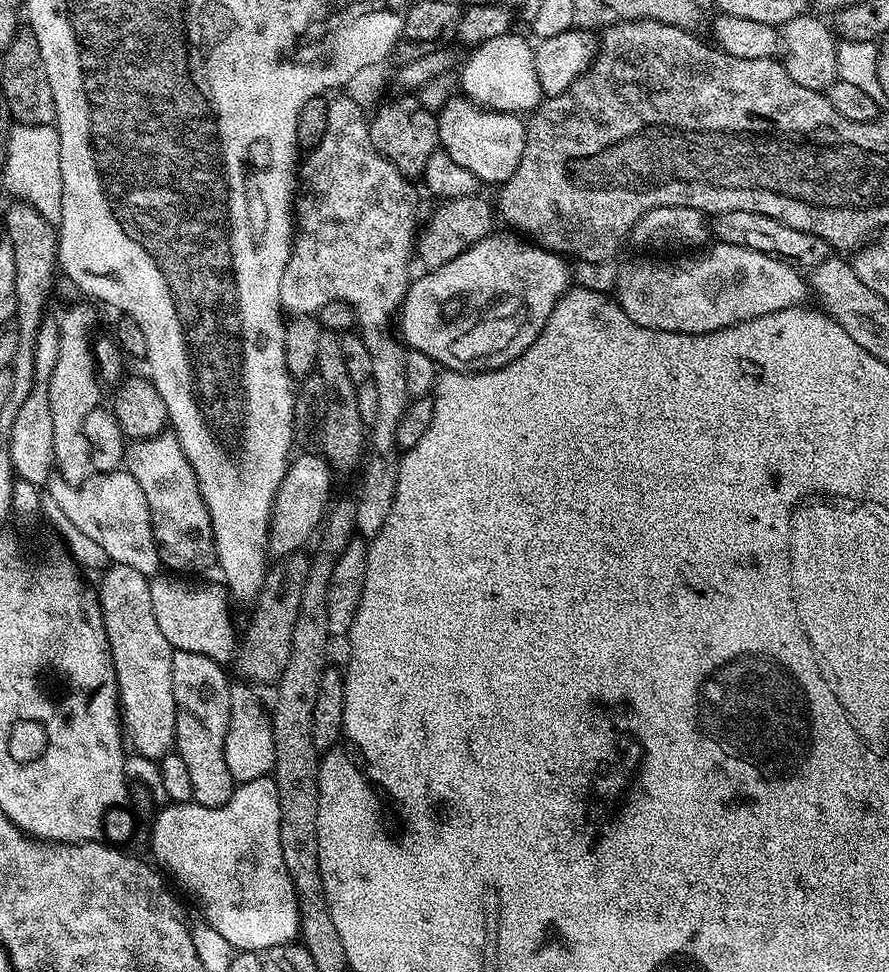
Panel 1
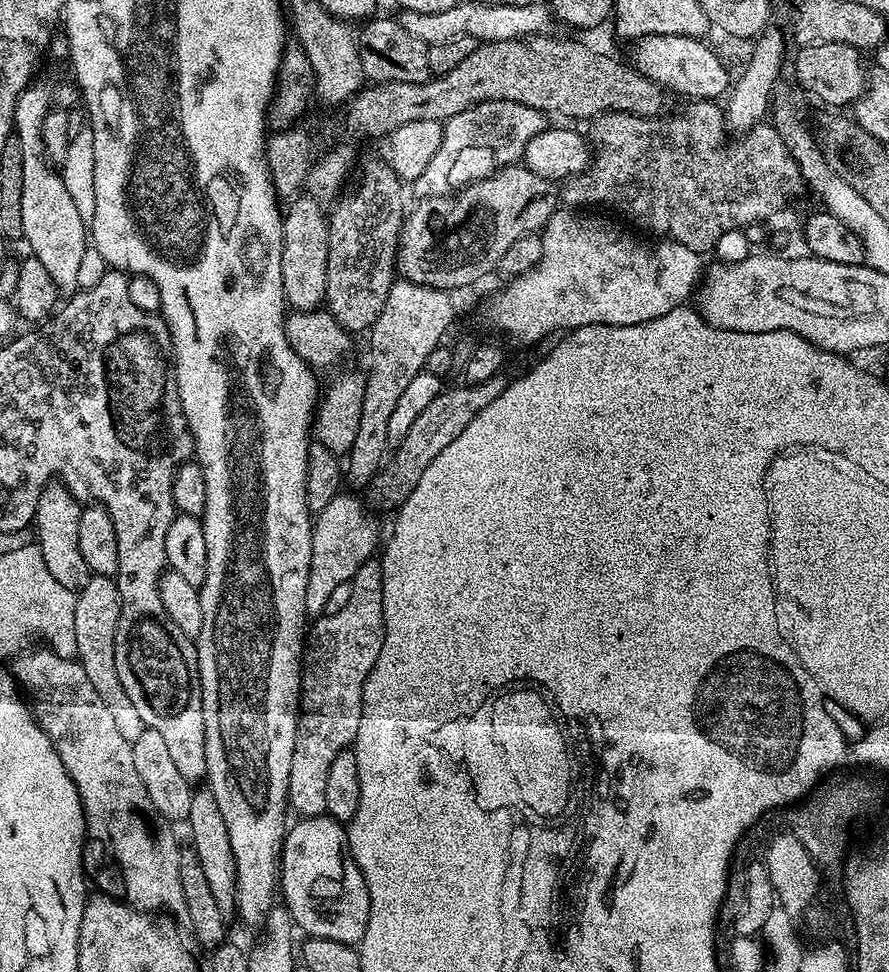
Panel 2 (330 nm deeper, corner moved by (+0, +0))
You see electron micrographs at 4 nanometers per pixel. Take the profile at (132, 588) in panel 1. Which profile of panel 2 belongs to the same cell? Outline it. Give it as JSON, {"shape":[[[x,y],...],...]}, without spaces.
{"shape":[[[89,575],[86,586],[76,592],[74,639],[78,642],[78,650],[75,659],[82,666],[82,670],[86,670],[86,678],[90,678],[94,690],[98,690],[98,698],[106,702],[106,710],[110,710],[122,738],[133,741],[142,734],[144,723],[134,702],[130,702],[126,690],[122,690],[122,681],[118,679],[118,666],[114,662],[114,642],[119,617],[120,595],[115,579],[111,576]]]}

